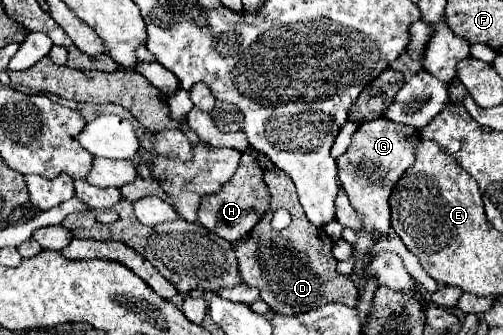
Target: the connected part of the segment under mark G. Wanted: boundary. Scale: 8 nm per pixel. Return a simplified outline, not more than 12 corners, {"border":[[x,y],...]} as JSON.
{"border":[[387,118],[363,122],[337,160],[363,216],[355,262],[371,232],[391,232],[389,198],[415,160],[419,134]]}

